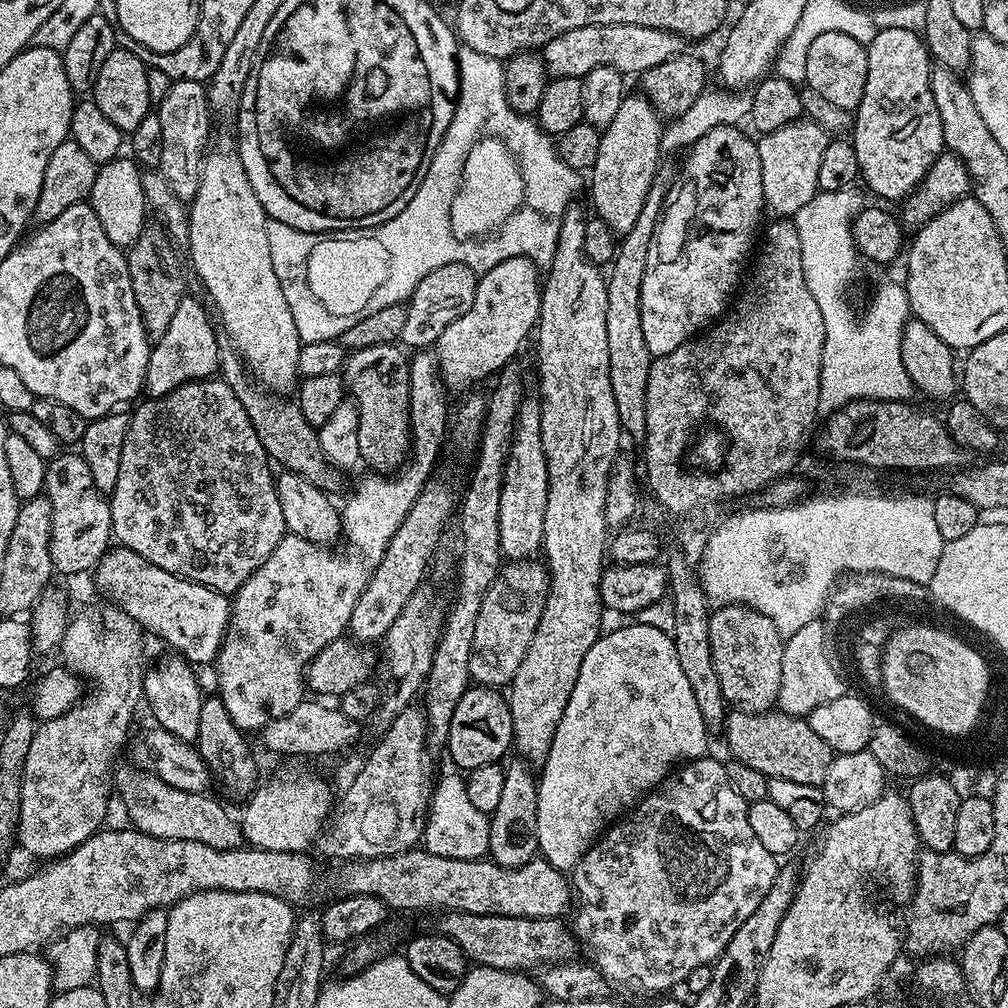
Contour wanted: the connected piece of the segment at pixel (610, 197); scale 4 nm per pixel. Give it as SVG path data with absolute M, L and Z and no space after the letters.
M643 94L625 95L614 122L601 131L598 158L594 158L594 166L590 169L592 204L596 207L595 215L606 222L617 237L625 236L633 228L646 203L646 194L650 194L650 186L662 160L661 131L662 117Z

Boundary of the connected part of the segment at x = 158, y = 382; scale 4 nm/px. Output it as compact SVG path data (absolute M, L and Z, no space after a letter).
M185 307L182 314L171 319L166 334L155 341L148 354L148 369L144 379L143 391L149 397L165 396L178 386L189 384L195 380L207 380L217 375L220 366L221 341L216 341L218 328L208 316L196 316L192 308Z

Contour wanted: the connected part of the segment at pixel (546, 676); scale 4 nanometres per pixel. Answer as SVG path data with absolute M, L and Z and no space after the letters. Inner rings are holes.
M570 206L564 212L564 217L558 230L558 246L554 250L554 258L540 289L540 318L534 332L536 340L536 364L540 367L540 413L542 414L542 450L546 450L546 466L548 467L548 497L546 498L546 518L544 519L544 542L542 556L548 569L548 597L542 610L542 618L538 622L538 630L534 630L534 638L530 642L530 650L526 650L526 658L522 658L522 666L518 666L518 674L514 674L512 683L506 692L506 699L512 715L512 742L517 752L527 760L533 769L543 769L546 758L550 754L550 746L554 742L554 730L558 730L558 722L562 722L562 714L566 710L566 702L570 702L570 690L574 690L574 682L578 682L578 670L582 670L582 658L586 658L590 646L601 636L600 623L606 617L604 603L600 601L600 575L606 567L606 545L610 540L610 529L604 517L606 506L606 482L622 445L622 429L618 422L618 406L614 406L614 390L610 390L610 353L606 346L606 286L608 281L605 273L584 252L586 242L586 215L577 206Z

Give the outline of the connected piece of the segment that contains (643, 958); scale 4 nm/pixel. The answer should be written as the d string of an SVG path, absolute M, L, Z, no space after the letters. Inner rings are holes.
M705 754L699 760L687 761L675 770L669 772L666 779L657 784L655 789L648 793L639 804L635 805L623 818L617 819L601 835L600 839L580 857L575 868L570 872L570 884L574 889L574 896L580 899L580 905L576 908L576 917L570 920L570 927L579 943L588 947L591 963L595 965L605 976L612 986L621 984L624 988L633 988L636 992L652 992L648 994L668 994L675 984L683 985L688 979L690 970L694 966L712 964L726 950L730 938L758 910L758 902L766 898L766 890L774 882L778 871L777 857L770 854L758 842L754 830L750 830L748 821L749 803L741 798L738 790L731 787L730 779L727 777L727 770L723 763L711 760L711 755Z

